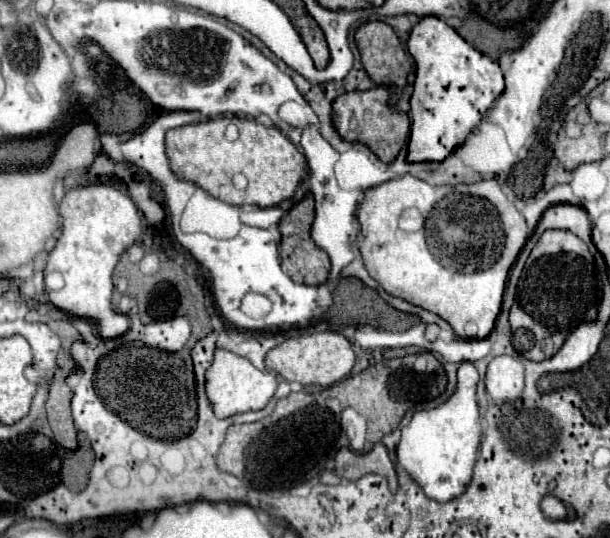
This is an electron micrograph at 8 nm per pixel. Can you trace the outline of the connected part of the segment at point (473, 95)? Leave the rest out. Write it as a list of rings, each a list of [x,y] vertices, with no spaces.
[[[425,16],[413,26],[407,48],[415,60],[415,82],[409,98],[411,138],[407,162],[441,162],[463,146],[465,138],[503,94],[503,74],[495,60],[475,50],[435,16]]]

